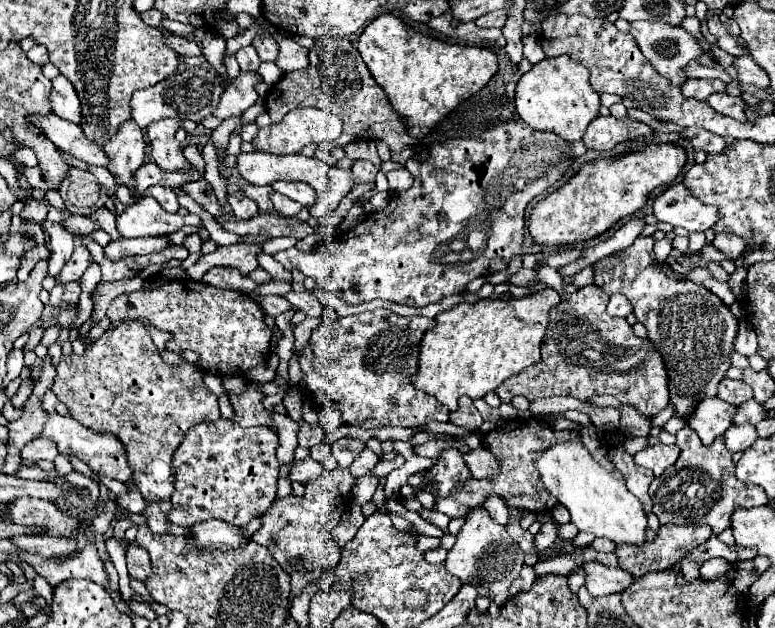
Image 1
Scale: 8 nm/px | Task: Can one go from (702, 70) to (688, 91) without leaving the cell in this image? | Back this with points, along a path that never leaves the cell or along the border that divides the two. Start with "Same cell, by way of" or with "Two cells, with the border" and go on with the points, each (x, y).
Two cells, with the border (688, 78), (702, 80), (720, 80), (724, 83), (728, 83)

